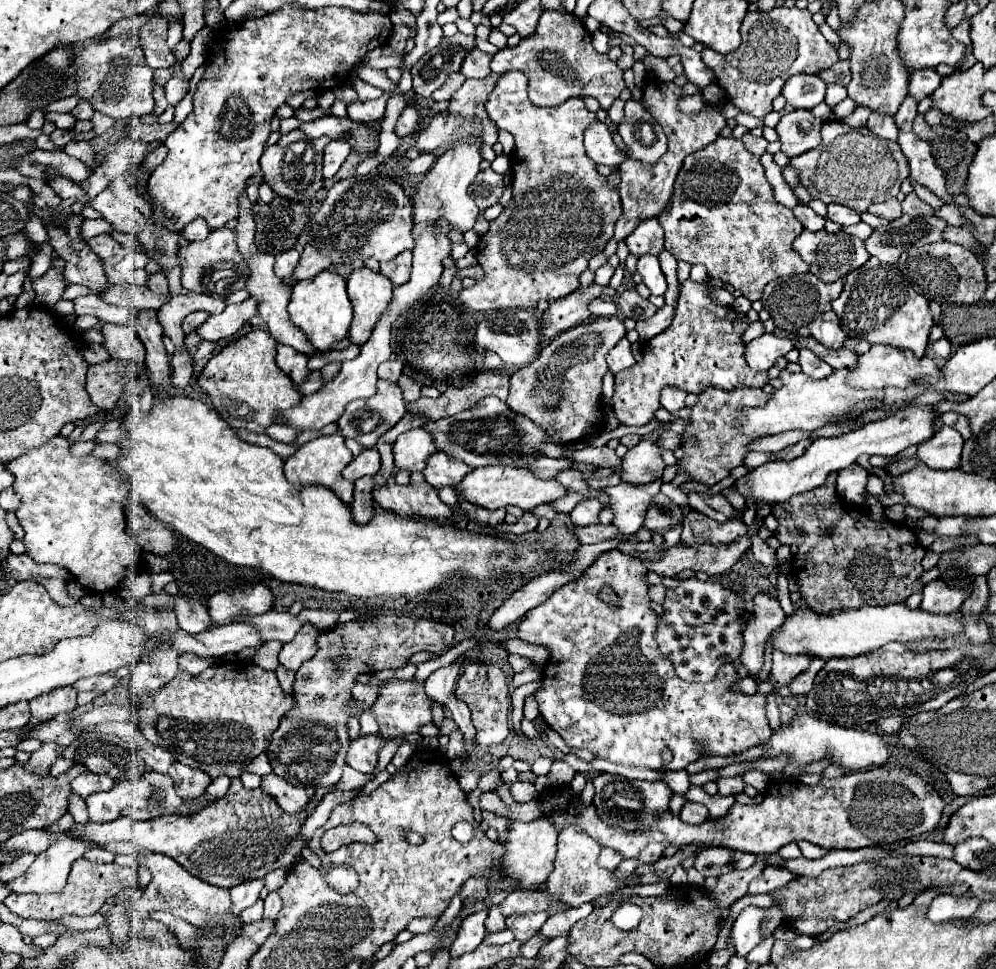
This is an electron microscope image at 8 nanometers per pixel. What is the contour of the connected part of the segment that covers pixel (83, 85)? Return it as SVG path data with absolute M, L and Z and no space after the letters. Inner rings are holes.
M128 34L100 38L86 44L74 58L78 68L78 90L76 96L90 102L90 106L114 120L126 120L130 116L150 114L154 108L152 98L152 68L144 62L140 40Z

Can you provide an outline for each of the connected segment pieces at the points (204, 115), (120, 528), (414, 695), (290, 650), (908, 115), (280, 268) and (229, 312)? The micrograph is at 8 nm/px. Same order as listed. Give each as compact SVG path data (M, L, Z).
M282 6L262 18L216 30L216 40L210 44L206 54L204 74L194 92L194 110L162 142L168 148L168 154L148 180L152 202L162 206L166 214L174 216L174 222L168 222L168 230L182 232L184 226L198 216L204 216L210 228L222 228L228 220L238 218L238 196L248 178L260 172L258 160L270 134L270 118L274 116L274 110L296 92L324 92L340 86L366 52L388 42L390 30L392 22L388 14L358 14L356 10L338 6L314 10L304 6Z
M62 436L52 438L44 446L30 450L14 458L6 464L6 470L14 474L14 492L20 496L20 508L16 510L16 518L24 528L24 544L28 546L28 556L36 562L50 562L70 570L76 580L94 592L106 592L114 588L122 576L128 576L132 568L142 564L142 550L134 538L126 534L126 516L124 516L124 500L128 498L128 488L124 476L104 460L94 456L76 458L70 454L70 442Z
M388 680L378 688L378 698L372 706L376 722L380 726L380 734L386 736L402 736L410 732L418 732L420 726L432 722L432 698L426 696L424 686L416 680Z
M306 622L298 630L298 634L294 636L292 642L284 644L284 648L280 652L280 664L284 668L288 668L288 670L298 670L302 666L302 662L310 660L316 654L316 650L318 650L316 648L318 634L320 634L320 630L314 624Z
M908 96L908 98L902 102L898 114L894 116L894 122L896 122L896 126L902 128L902 130L912 130L912 122L914 122L916 114L918 114L918 112L916 112L916 102L914 102L914 98Z
M288 250L288 252L282 252L276 256L276 274L278 278L286 278L294 272L296 264L298 264L298 258L300 258L300 252L298 250Z
M248 298L240 304L230 304L226 310L218 316L210 316L200 328L196 328L196 334L202 340L220 340L236 334L242 330L242 326L256 314L256 300Z

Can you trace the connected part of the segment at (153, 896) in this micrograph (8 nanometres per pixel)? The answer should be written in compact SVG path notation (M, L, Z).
M110 842L110 846L102 846L102 848L110 850L114 854L130 854L130 856L134 856L134 860L138 864L142 864L142 866L146 866L150 870L152 884L148 884L142 890L142 896L134 902L136 910L142 912L142 914L162 910L162 912L170 912L170 914L174 914L174 916L178 916L178 918L182 918L182 920L186 920L186 922L190 922L194 926L206 926L210 916L220 916L224 912L230 912L230 908L232 908L230 894L228 894L226 888L210 886L208 882L198 880L196 876L186 872L178 862L174 862L166 854L142 850L142 848L134 846L134 842Z

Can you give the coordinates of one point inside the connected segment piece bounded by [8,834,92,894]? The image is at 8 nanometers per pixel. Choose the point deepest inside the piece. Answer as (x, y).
(49, 872)

